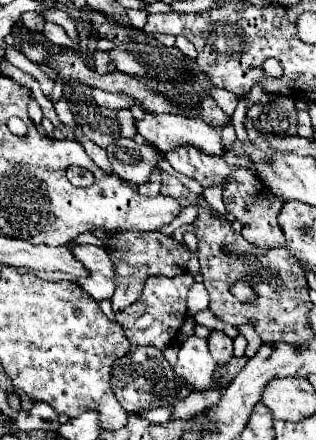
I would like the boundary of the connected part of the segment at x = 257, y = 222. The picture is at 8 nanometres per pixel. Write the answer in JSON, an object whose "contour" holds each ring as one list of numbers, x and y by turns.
{"contour":[[190,145,176,147,176,149,168,151,164,157,178,173,196,179,202,187,216,187,216,185,222,187,226,211,232,213,242,223,244,239,248,239,250,243,254,243,258,247,266,247,266,249,284,245,284,233,278,225,278,213,280,213,284,201,278,195,270,193,270,189,266,189,266,185,258,179,258,175,252,173,248,167,228,165,220,155,206,155,200,149,194,149]]}

